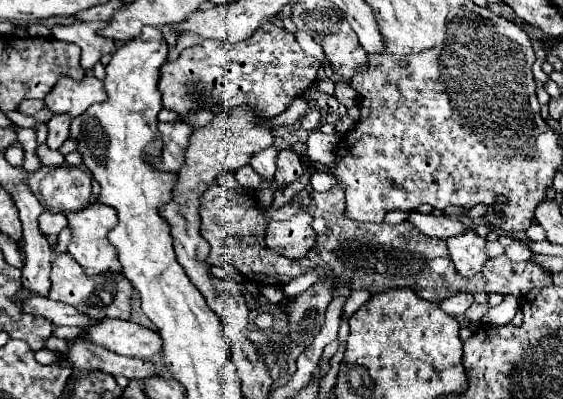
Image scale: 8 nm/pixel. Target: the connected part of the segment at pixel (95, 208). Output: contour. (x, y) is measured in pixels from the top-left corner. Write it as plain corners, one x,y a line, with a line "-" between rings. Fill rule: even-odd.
91,203
87,205
83,211
77,213
69,213
69,229
71,229
71,243
69,243
69,255
83,265
87,275
95,275
95,273
103,273
103,271
121,271
121,263
119,263
119,255
115,251
115,247
111,247
107,233
115,227
117,223
117,211
101,205
101,203

